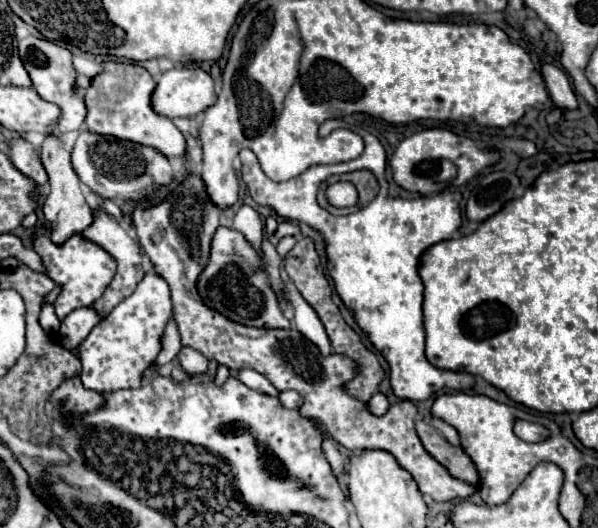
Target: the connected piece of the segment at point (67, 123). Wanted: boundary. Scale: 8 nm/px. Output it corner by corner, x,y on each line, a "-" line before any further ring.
27,36
19,42
19,56
21,62
25,64
25,70
29,72
31,80
33,80
33,88
37,90
37,94
47,100
53,102
61,108
61,116
59,116
59,132
69,132
69,130
79,130
83,126
85,120
85,104
83,100
77,98
77,94
73,92
73,84
75,84
75,68
71,64
71,52
63,46
57,46
45,38
35,38
35,36

